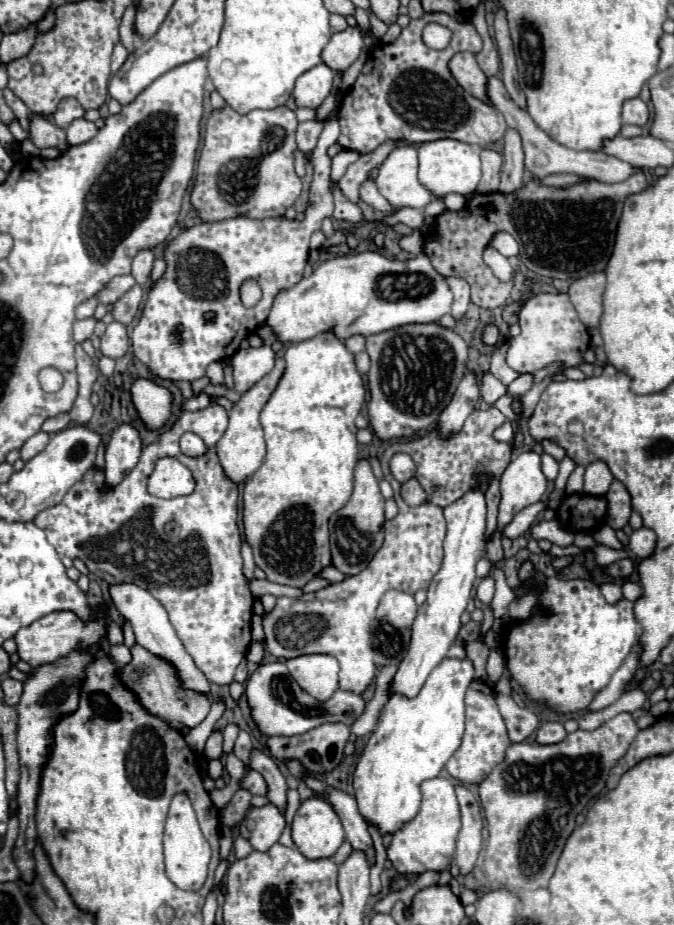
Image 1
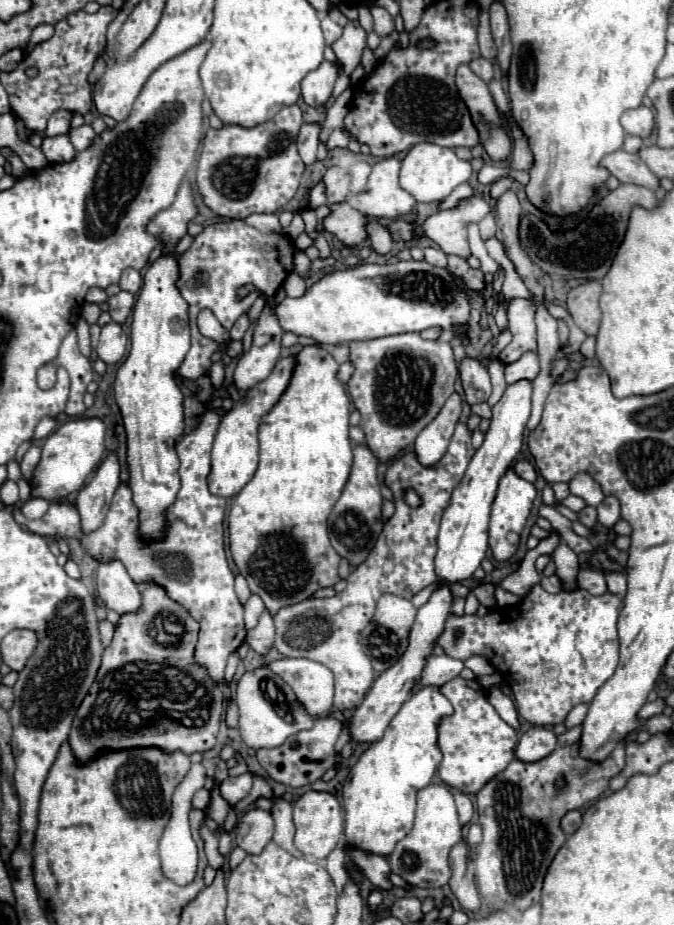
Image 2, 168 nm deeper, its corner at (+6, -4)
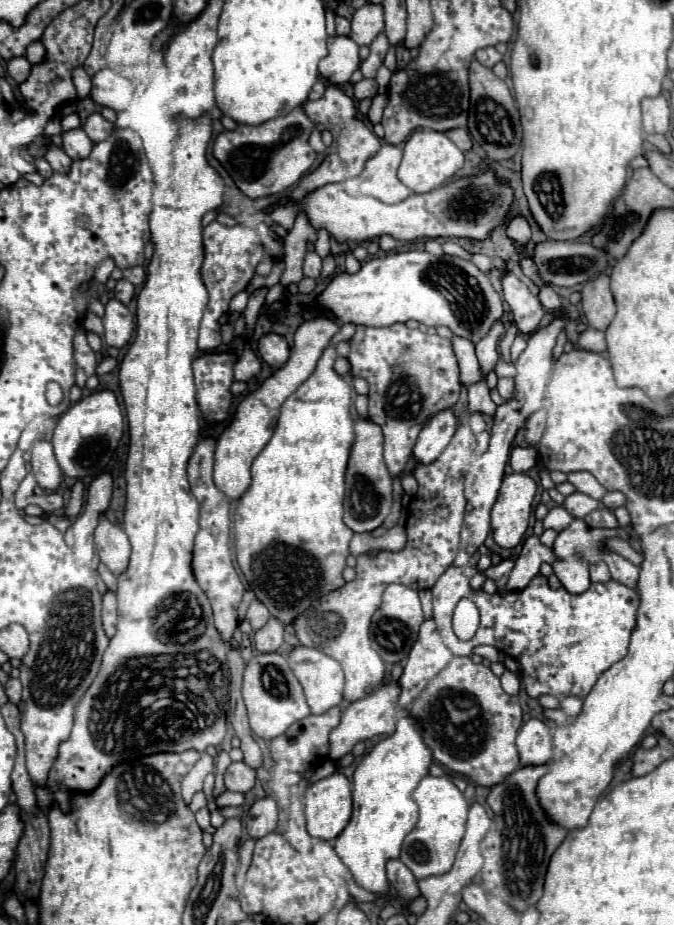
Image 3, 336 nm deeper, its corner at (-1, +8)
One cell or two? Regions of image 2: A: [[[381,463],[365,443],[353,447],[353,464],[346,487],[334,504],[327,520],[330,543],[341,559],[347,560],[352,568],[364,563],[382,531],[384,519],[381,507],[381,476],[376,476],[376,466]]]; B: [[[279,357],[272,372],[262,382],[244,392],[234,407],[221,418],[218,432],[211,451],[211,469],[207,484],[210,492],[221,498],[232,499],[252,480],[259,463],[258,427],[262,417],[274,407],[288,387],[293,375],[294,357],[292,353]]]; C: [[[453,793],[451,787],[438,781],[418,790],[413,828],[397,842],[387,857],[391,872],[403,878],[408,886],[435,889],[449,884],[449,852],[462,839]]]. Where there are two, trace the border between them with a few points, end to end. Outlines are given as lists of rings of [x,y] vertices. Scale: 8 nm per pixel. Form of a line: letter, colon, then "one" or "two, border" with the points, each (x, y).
A: one
B: one
C: one

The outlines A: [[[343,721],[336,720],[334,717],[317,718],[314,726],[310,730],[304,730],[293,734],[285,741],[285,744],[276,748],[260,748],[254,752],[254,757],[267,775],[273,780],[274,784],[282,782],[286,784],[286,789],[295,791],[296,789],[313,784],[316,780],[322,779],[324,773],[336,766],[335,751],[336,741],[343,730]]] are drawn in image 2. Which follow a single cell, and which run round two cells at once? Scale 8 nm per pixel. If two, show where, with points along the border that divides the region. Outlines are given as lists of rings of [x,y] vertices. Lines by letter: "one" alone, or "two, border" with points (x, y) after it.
A: one

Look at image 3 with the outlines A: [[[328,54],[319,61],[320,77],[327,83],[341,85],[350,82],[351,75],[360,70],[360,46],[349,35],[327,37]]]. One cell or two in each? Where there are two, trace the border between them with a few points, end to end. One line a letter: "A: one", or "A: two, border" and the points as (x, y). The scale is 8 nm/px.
A: one

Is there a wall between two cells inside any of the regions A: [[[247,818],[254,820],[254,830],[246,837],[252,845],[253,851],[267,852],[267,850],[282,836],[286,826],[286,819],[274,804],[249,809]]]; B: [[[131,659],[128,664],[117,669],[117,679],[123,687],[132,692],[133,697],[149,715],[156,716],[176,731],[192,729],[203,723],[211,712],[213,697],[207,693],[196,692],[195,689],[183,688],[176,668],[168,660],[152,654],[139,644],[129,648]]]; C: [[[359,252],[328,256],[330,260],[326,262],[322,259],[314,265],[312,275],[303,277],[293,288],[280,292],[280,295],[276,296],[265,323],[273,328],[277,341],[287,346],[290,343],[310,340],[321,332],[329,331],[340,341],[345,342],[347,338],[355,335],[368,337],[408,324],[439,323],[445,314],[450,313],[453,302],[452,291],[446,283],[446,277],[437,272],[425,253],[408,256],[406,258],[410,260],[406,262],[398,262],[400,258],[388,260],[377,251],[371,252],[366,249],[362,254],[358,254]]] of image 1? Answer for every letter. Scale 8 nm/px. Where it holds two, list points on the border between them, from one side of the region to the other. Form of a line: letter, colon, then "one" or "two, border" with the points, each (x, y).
A: one
B: one
C: one

